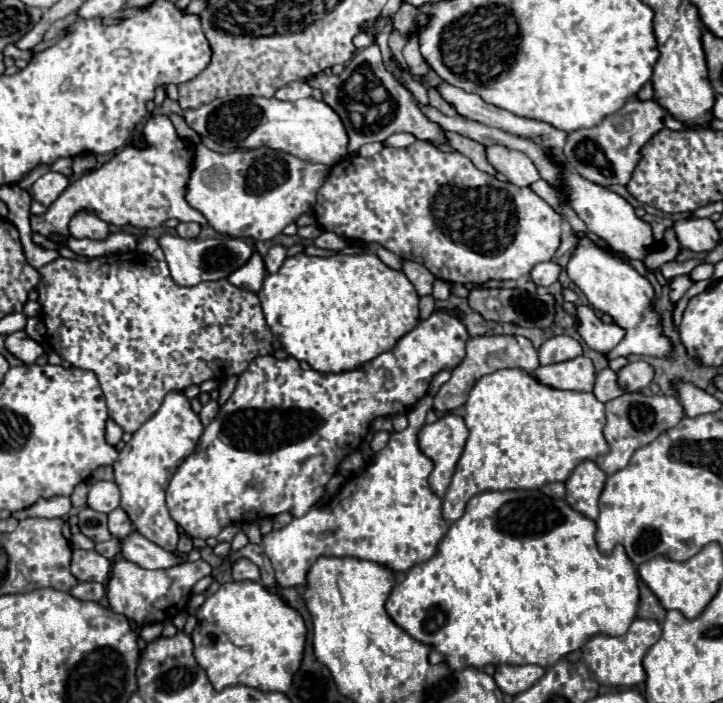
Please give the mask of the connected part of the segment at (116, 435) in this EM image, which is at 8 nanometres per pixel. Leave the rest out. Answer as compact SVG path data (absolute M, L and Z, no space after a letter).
M108 420L108 424L106 424L106 440L112 444L112 446L116 446L120 440L122 440L122 428L114 422L114 420Z

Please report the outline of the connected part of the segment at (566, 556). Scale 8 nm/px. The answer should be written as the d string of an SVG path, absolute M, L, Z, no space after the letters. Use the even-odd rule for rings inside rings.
M506 490L506 492L482 492L476 494L468 504L466 512L460 520L450 524L448 534L442 538L438 546L438 554L430 560L412 566L402 580L392 588L388 600L386 600L386 612L388 616L414 640L426 644L432 648L430 662L432 664L448 664L452 670L462 670L466 666L472 668L484 668L486 664L538 664L542 668L548 668L556 664L562 656L568 652L578 650L588 638L596 634L606 636L622 636L628 630L628 624L636 618L638 608L638 576L634 572L634 566L630 558L626 556L622 546L616 546L612 554L602 554L594 540L596 534L596 522L588 520L580 512L572 510L564 500L554 500L542 494L540 490Z

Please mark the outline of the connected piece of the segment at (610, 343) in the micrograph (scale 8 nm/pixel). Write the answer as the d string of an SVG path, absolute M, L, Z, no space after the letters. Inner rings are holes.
M576 306L576 326L584 342L602 354L618 346L624 338L624 328L606 326L590 306Z

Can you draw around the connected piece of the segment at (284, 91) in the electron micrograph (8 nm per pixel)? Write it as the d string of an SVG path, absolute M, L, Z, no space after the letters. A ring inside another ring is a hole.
M292 82L276 92L278 100L298 100L312 96L312 86L308 82Z

